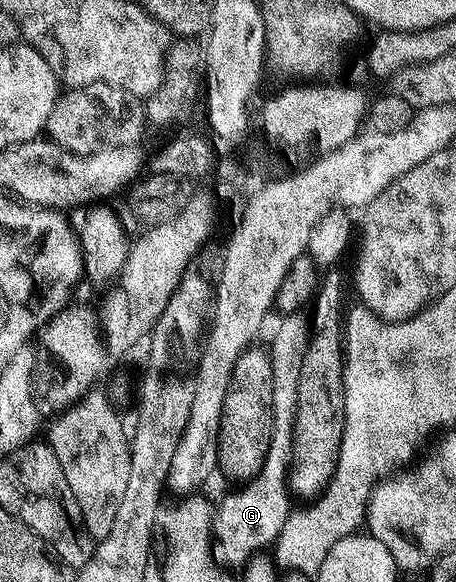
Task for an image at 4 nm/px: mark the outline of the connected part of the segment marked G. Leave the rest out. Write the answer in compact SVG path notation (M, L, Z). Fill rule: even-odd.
M292 312L280 318L277 330L273 333L273 342L267 345L271 359L271 411L273 412L273 438L267 451L267 459L252 480L234 493L229 493L218 504L213 519L215 534L215 553L226 566L244 566L245 562L260 552L265 545L286 532L291 512L291 494L287 486L289 459L293 451L293 423L297 400L299 399L299 371L303 368L303 355L311 336L311 325L301 318L300 312Z

